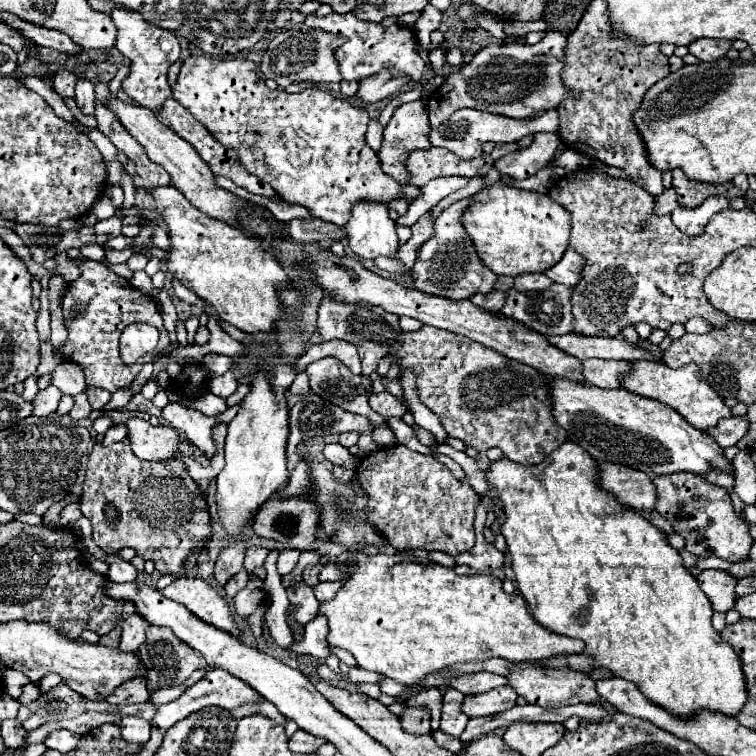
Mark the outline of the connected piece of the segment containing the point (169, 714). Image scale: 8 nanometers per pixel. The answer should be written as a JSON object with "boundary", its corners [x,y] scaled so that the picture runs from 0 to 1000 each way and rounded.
{"boundary":[[[283,884],[278,886],[267,899],[262,899],[257,907],[251,907],[235,926],[230,929],[222,929],[222,931],[214,931],[206,950],[198,955],[204,960],[209,960],[214,968],[220,968],[228,958],[233,958],[235,952],[246,950],[249,944],[265,939],[265,937],[272,937],[272,934],[294,934],[294,937],[302,937],[302,939],[310,939],[310,937],[317,937],[317,934],[341,934],[344,929],[349,929],[349,923],[333,910],[328,907],[325,902],[310,897],[307,892],[302,892],[299,886],[291,886],[291,884]]]}

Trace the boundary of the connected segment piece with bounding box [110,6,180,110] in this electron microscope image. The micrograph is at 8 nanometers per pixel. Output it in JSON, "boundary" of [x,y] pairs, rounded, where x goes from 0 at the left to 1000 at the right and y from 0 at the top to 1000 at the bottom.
{"boundary":[[[151,8],[146,16],[146,24],[151,34],[156,37],[153,48],[153,63],[172,77],[172,101],[161,108],[161,116],[172,130],[177,130],[185,140],[206,146],[206,135],[217,135],[225,127],[225,111],[222,111],[222,90],[238,77],[238,56],[233,45],[204,37],[190,29],[188,19],[180,19],[164,8]]]}

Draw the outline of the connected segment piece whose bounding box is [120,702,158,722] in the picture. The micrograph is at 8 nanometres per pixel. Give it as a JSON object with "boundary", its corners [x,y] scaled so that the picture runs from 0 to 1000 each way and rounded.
{"boundary":[[[190,929],[190,931],[175,931],[175,934],[159,934],[159,944],[175,944],[175,947],[188,947],[190,952],[201,952],[206,944],[206,934],[201,929]]]}

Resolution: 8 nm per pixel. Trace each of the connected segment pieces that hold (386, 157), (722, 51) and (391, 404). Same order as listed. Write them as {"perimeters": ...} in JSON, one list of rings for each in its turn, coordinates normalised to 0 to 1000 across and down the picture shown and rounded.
{"perimeters":[[[[558,132],[532,138],[529,143],[521,146],[511,169],[508,193],[500,201],[508,225],[519,235],[540,241],[540,228],[534,225],[534,209],[540,209],[540,204],[550,196],[563,198],[569,193],[566,172],[569,172],[566,146]]],[[[926,50],[913,58],[913,71],[926,77],[929,82],[942,82],[947,77],[960,74],[966,66],[968,56],[966,53],[939,53],[939,50]]],[[[503,519],[503,521],[489,521],[487,526],[492,542],[497,542],[500,548],[505,548],[508,553],[516,550],[532,550],[537,545],[537,537],[529,526],[519,524],[516,519]]]]}

